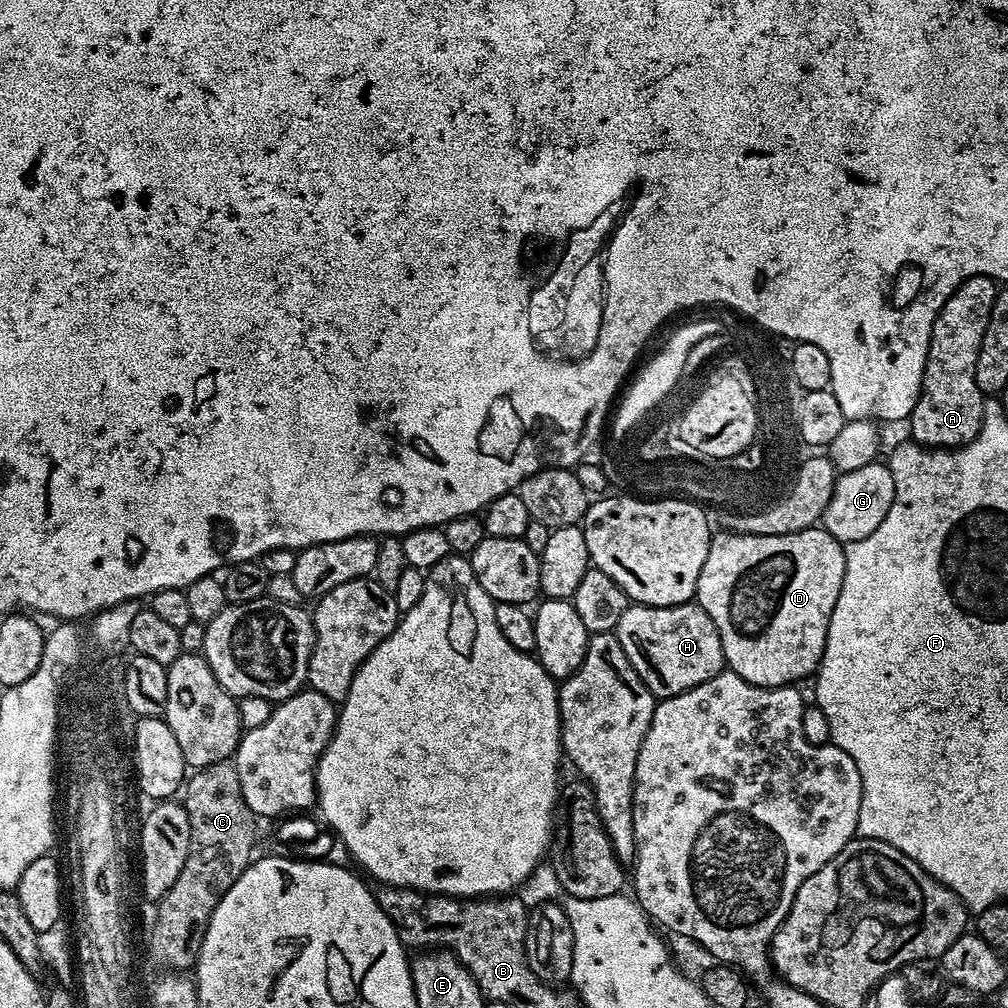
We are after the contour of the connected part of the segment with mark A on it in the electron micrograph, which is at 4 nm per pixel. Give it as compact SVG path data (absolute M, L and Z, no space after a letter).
M975 276L964 280L956 287L954 294L950 294L950 298L938 313L932 327L932 340L928 343L920 396L916 399L910 417L911 439L915 443L923 444L924 447L933 450L951 450L964 447L979 434L984 421L986 396L974 378L974 370L978 366L978 350L982 346L982 334L986 334L986 322L990 322L990 310L994 306L997 291L997 281L991 280L988 276Z

